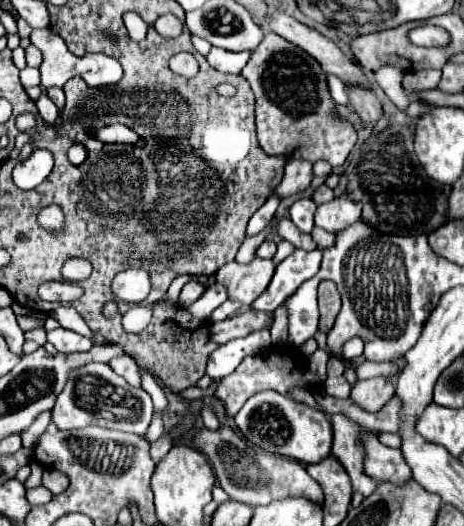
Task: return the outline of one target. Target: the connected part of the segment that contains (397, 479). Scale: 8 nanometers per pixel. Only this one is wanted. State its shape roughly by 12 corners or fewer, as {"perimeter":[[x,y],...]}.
{"perimeter":[[362,433],[366,475],[406,485],[412,469],[400,449]]}

